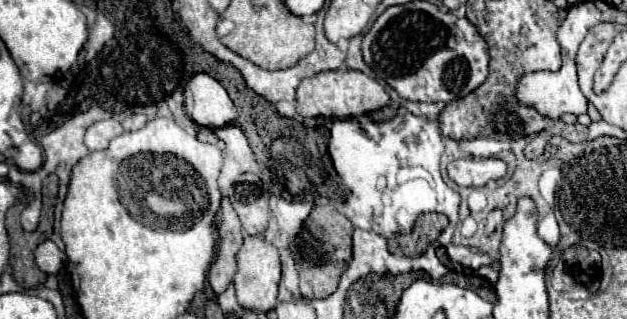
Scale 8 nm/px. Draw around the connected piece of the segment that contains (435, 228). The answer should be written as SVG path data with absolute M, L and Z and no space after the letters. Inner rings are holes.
M423 214L415 222L415 225L410 234L397 234L393 239L388 240L389 249L404 248L405 250L401 249L402 255L406 255L409 257L421 255L427 250L429 245L437 241L439 235L448 226L448 224L449 220L443 214ZM411 242L412 249L410 249ZM399 243L401 245L400 248L397 247Z

